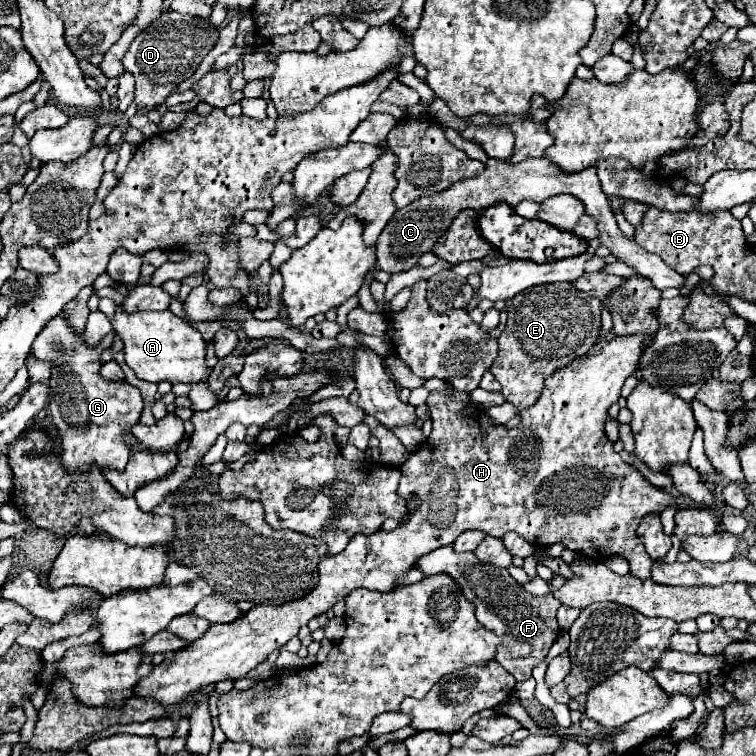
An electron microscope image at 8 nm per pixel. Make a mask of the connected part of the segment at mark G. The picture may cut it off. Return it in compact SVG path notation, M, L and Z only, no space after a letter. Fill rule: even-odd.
M64 314L52 318L36 336L32 354L38 360L50 362L50 416L62 440L62 462L70 470L86 468L94 462L100 468L124 470L130 458L126 432L140 422L144 400L136 386L128 382L110 382L100 376L104 364L102 352L114 342L114 332L106 334L96 346L90 346L84 334L76 332Z

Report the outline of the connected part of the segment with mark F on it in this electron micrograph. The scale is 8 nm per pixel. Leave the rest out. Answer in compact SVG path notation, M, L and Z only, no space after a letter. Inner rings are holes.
M452 544L422 556L416 562L416 568L420 568L426 578L448 574L462 588L466 600L476 606L476 620L500 638L496 662L500 662L502 668L508 670L518 682L532 678L532 668L548 656L548 650L560 632L556 622L560 602L552 598L552 594L532 596L506 572L506 568L480 562L472 552L460 554L452 548Z

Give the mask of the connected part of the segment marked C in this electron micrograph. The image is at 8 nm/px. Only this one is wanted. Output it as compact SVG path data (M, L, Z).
M490 158L486 162L484 176L464 178L464 180L456 182L456 186L450 186L448 190L444 190L444 194L422 196L422 198L410 202L408 206L404 206L402 210L396 210L396 214L392 216L392 220L388 222L388 226L382 230L382 234L378 238L378 248L376 248L378 268L384 272L390 272L390 274L410 270L424 252L432 250L432 246L436 244L436 238L440 238L440 234L444 234L444 230L448 230L448 226L452 224L452 218L456 218L456 214L460 214L460 210L466 210L466 208L484 210L488 206L494 206L496 202L506 202L510 206L516 206L522 200L544 202L546 198L556 196L556 194L570 194L570 196L576 196L578 200L582 200L586 212L598 220L602 244L612 250L614 258L634 266L638 276L650 278L658 290L682 288L686 284L686 276L678 274L668 264L664 264L656 254L650 254L648 250L644 250L642 246L638 246L634 240L626 238L620 232L616 218L610 210L608 198L600 188L596 166L590 166L590 168L584 168L580 172L572 174L572 172L564 172L560 166L554 166L554 162L550 162L546 158L536 158L536 160L532 158L532 160L524 160L520 164L508 164L508 162Z

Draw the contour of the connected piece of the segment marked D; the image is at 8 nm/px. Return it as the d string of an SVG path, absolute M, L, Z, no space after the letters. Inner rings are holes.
M174 10L164 12L134 38L122 60L124 70L136 78L136 104L142 108L156 108L166 102L170 94L178 92L178 84L196 72L202 58L216 46L216 42L218 26L212 26L210 20Z

